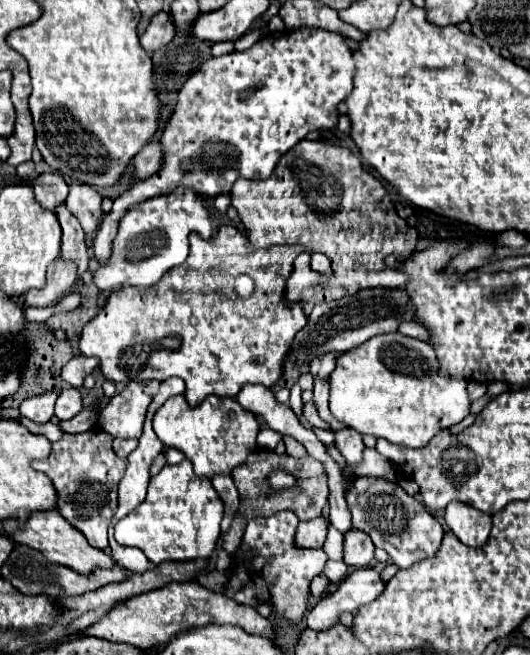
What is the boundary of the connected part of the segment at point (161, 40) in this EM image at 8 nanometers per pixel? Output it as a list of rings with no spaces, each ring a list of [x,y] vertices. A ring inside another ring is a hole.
[[[161,11],[161,13],[153,15],[147,31],[141,35],[141,45],[145,47],[145,51],[153,53],[153,51],[165,47],[173,37],[175,37],[175,23],[169,13]]]

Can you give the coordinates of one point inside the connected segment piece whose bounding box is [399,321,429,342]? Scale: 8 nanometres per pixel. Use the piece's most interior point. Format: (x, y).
(410, 329)

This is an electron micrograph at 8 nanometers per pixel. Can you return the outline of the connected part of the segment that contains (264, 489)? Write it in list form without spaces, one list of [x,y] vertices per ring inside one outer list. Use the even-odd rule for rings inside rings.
[[[257,447],[255,451],[249,453],[249,457],[247,457],[245,463],[237,465],[231,471],[231,477],[235,481],[235,487],[237,487],[239,495],[241,495],[239,511],[233,517],[233,523],[231,523],[229,533],[223,537],[223,549],[227,553],[231,553],[231,555],[241,547],[243,533],[245,533],[245,525],[247,525],[249,519],[253,519],[253,517],[269,517],[269,515],[275,515],[277,511],[293,511],[299,517],[299,521],[317,519],[321,515],[323,505],[327,503],[327,497],[329,497],[325,467],[323,467],[321,461],[313,459],[311,455],[305,455],[301,459],[295,459],[295,457],[289,457],[289,455],[277,455],[271,449]],[[273,471],[287,471],[289,475],[293,475],[297,479],[295,487],[281,489],[281,491],[273,489],[269,485],[269,481],[267,481],[267,477]]]

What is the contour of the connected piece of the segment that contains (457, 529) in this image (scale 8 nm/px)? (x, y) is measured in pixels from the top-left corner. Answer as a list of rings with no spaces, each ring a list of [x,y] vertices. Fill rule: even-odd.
[[[451,501],[445,509],[445,521],[449,529],[469,547],[483,547],[491,531],[491,515],[477,511],[461,501]]]

